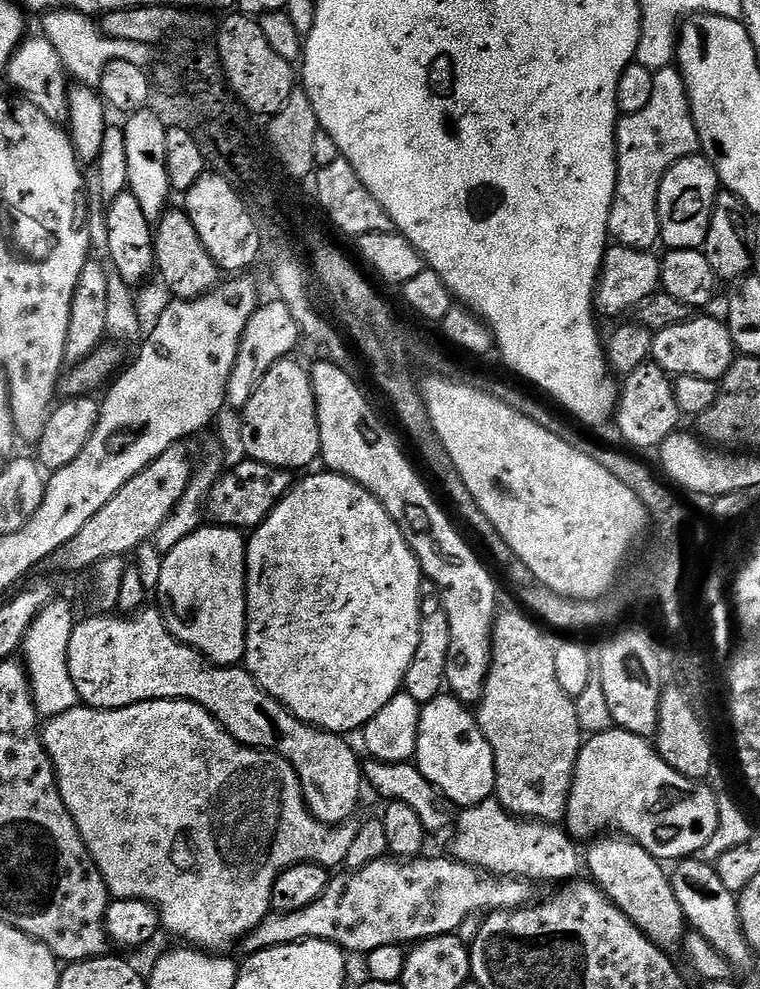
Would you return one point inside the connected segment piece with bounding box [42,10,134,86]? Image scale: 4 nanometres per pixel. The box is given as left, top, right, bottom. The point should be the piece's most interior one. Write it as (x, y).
(82, 46)

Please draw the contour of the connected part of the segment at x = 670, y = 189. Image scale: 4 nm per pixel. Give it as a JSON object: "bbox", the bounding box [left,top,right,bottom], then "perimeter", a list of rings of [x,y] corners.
{"bbox":[658,154,722,249],"perimeter":[[[697,154],[682,158],[662,178],[662,186],[658,190],[658,222],[660,223],[660,240],[668,243],[669,249],[673,248],[698,248],[703,249],[706,234],[710,230],[712,211],[716,205],[716,195],[722,190],[720,176],[714,170],[707,156]]]}

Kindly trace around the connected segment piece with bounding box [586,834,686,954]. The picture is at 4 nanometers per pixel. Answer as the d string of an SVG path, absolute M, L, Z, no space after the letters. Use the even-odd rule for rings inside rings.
M619 834L593 839L591 844L588 856L586 852L587 875L620 907L620 912L626 914L626 918L630 918L630 922L634 922L638 930L647 934L663 952L679 953L686 935L686 921L665 865L643 846Z

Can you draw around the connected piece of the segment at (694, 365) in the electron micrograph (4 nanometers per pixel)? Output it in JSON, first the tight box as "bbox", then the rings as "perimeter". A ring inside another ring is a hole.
{"bbox":[651,314,738,382],"perimeter":[[[708,314],[670,324],[653,335],[651,359],[673,377],[697,376],[719,382],[730,370],[733,360],[737,359],[738,353],[727,323],[704,315]]]}

